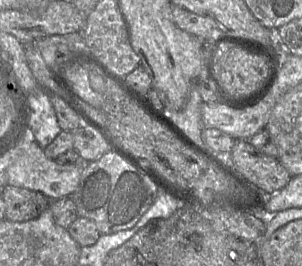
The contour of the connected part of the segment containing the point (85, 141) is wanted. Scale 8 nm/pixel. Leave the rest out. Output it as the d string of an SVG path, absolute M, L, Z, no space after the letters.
M86 124L73 132L74 149L83 162L95 161L109 151L115 152L108 139L93 126Z

